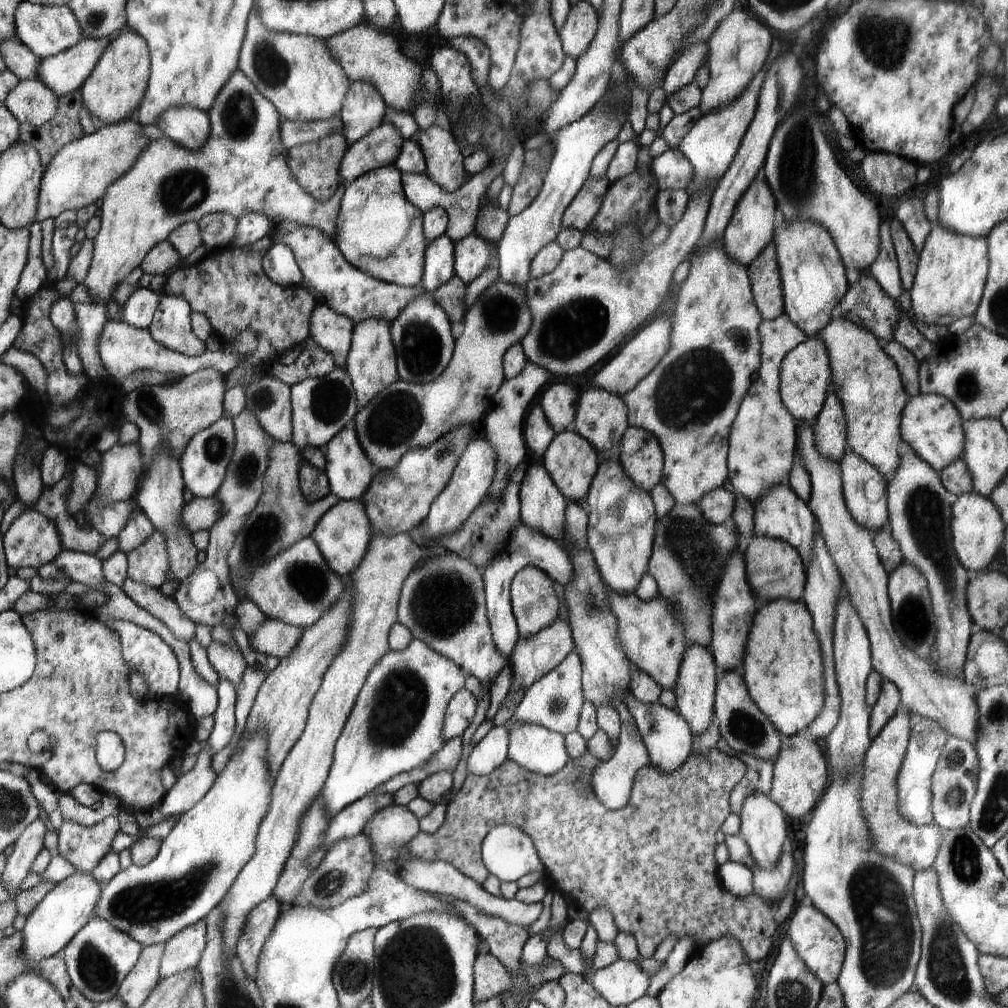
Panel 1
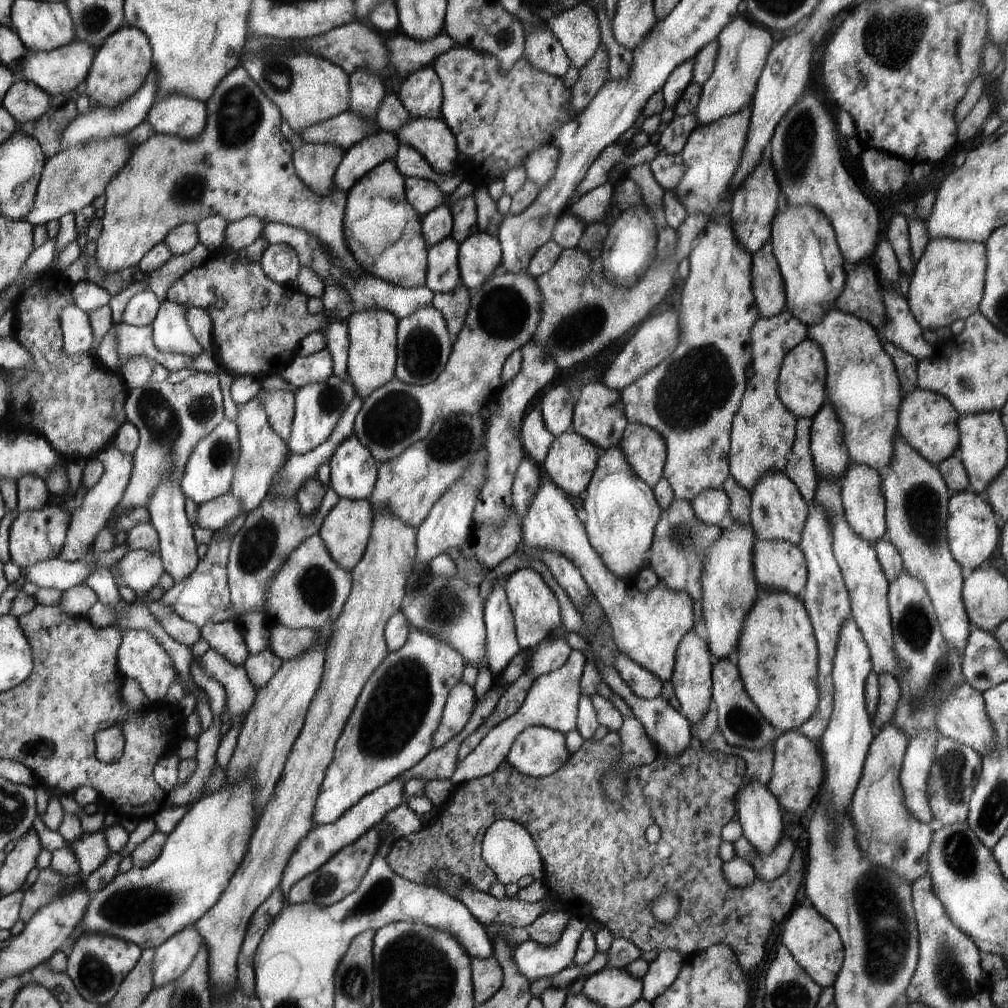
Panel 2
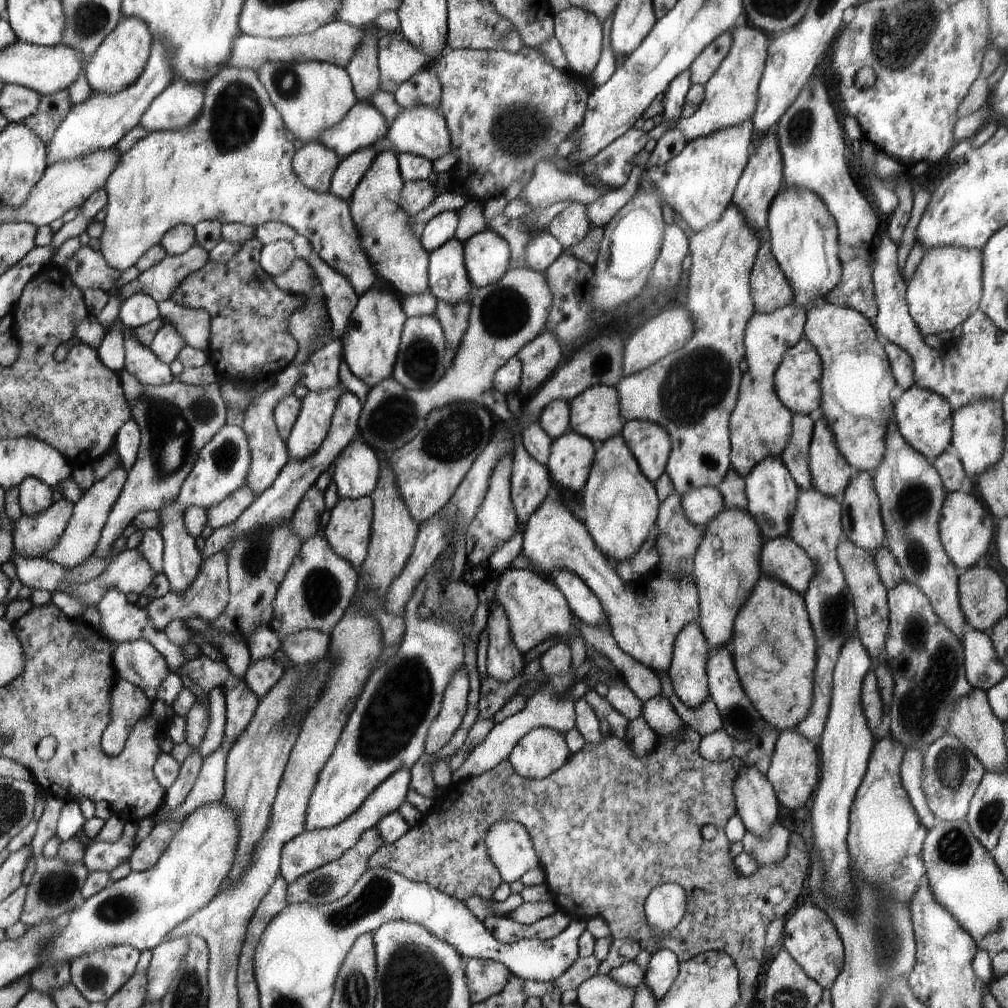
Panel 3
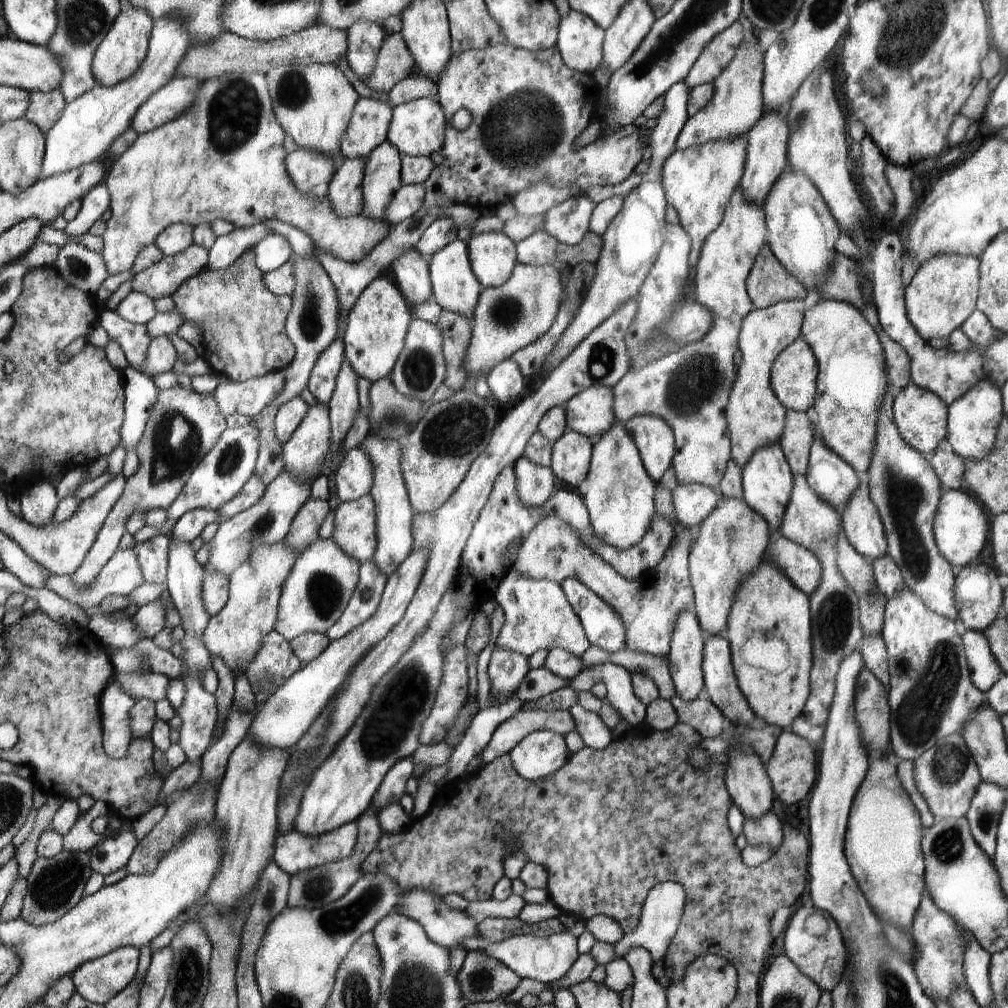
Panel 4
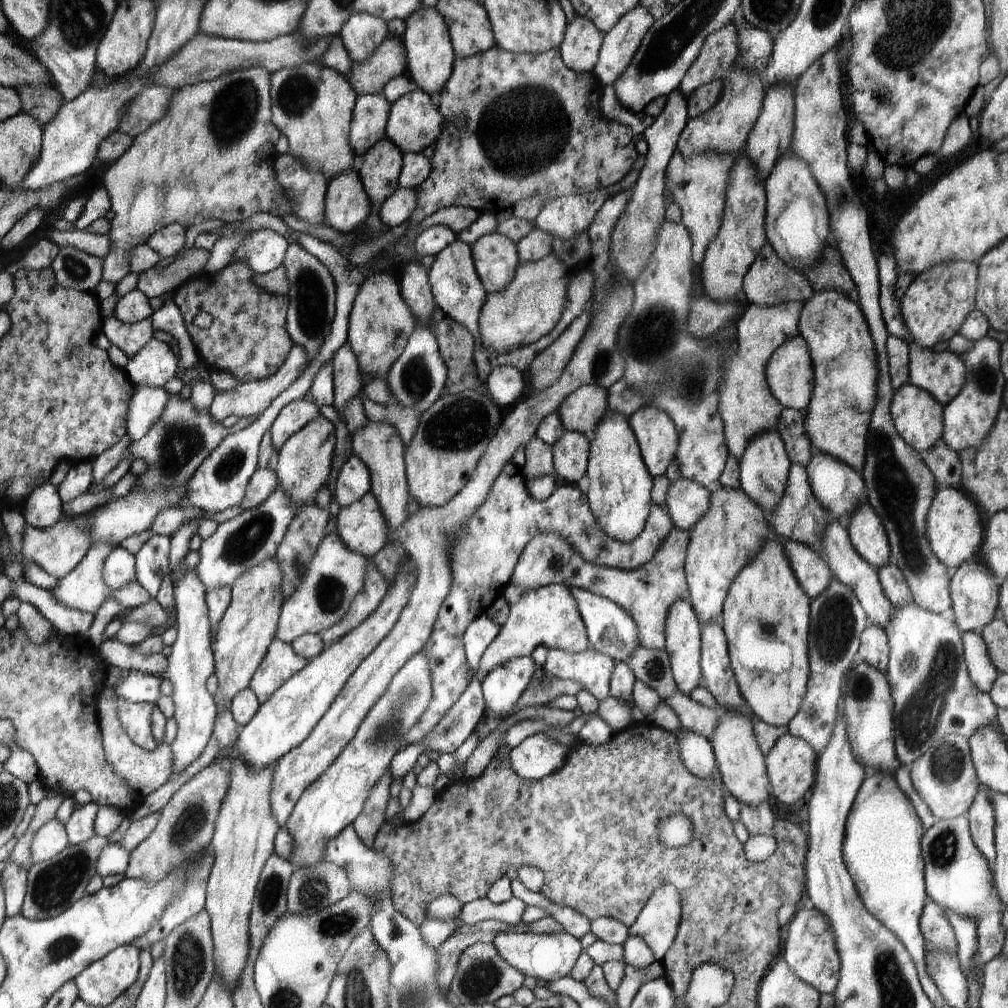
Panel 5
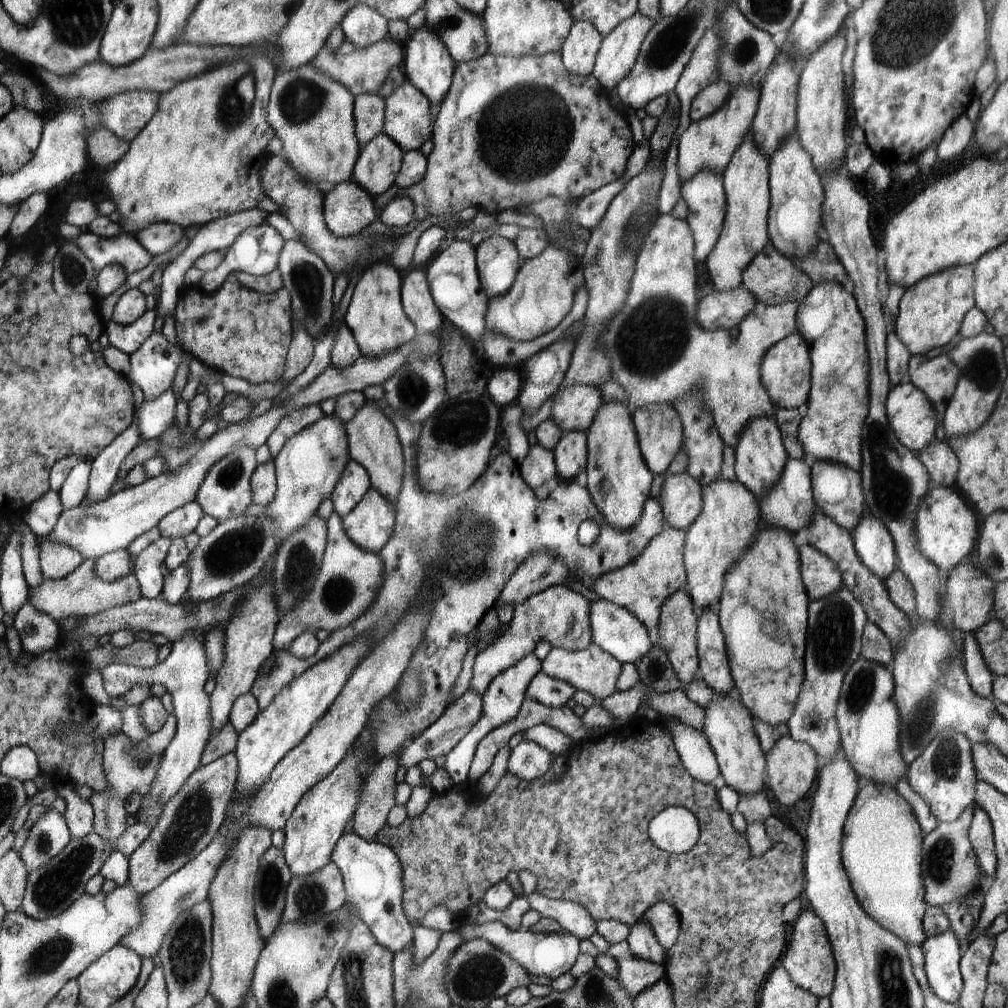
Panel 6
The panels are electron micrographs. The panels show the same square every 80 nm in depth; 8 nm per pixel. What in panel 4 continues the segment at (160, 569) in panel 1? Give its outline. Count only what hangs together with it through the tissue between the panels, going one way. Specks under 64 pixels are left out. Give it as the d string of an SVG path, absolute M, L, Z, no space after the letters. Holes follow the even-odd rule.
M134 548L124 550L116 549L116 552L109 558L109 561L104 563L98 576L94 579L94 582L86 588L79 587L72 580L70 575L62 578L56 575L45 577L46 588L59 591L59 595L62 598L76 603L78 607L85 610L90 616L98 610L100 602L102 602L104 597L108 596L108 594L121 594L127 596L144 583L143 572L139 565L137 551Z

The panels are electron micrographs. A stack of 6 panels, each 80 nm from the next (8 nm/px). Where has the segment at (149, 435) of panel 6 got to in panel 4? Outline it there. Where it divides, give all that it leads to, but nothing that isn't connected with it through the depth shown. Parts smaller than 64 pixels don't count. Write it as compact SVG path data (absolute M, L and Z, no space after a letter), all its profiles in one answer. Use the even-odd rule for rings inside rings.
M128 366L122 371L125 387L125 418L120 445L125 450L122 474L130 478L138 470L136 447L145 431L149 410L155 405L158 391L152 378Z

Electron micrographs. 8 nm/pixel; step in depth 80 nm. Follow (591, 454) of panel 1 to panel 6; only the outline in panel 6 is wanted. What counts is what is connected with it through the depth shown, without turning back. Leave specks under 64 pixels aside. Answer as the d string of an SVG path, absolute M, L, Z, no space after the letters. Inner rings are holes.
M568 431L552 450L556 459L556 474L567 481L574 480L587 469L586 435L584 431Z

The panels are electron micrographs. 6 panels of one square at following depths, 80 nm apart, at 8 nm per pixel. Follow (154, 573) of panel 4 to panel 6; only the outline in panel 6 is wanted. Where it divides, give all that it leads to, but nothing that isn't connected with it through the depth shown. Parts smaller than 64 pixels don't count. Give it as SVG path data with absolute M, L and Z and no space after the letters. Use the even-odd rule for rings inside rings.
M161 536L144 548L134 562L133 575L140 583L141 596L144 599L157 599L164 592L165 578L161 566L164 564L171 541Z

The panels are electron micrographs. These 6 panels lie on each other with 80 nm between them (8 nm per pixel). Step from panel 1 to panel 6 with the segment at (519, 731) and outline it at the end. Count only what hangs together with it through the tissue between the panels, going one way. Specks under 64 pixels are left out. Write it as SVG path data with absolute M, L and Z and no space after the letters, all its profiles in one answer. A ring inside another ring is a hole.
M522 739L512 750L507 762L507 772L528 782L542 779L550 770L556 755L538 743Z

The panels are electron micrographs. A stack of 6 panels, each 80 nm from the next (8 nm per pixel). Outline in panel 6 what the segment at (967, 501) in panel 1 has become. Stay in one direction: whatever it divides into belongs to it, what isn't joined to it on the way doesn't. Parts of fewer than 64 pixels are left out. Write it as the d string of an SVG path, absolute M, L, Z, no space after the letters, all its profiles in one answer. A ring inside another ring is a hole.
M933 484L929 493L918 509L916 519L921 551L940 570L952 570L964 556L974 556L976 542L979 538L978 522L964 504L964 500L952 487Z

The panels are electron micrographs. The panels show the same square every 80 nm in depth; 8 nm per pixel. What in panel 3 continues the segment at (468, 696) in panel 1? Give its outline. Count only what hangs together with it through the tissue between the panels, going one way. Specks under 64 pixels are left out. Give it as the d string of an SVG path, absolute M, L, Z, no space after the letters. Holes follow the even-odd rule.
M462 667L457 670L456 677L445 690L441 712L429 730L426 753L436 755L439 750L448 746L466 714L469 692L468 670Z

